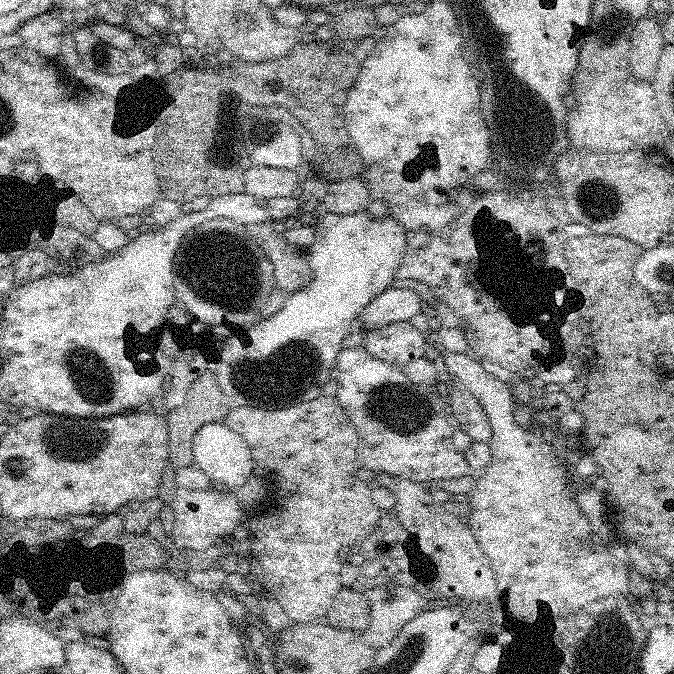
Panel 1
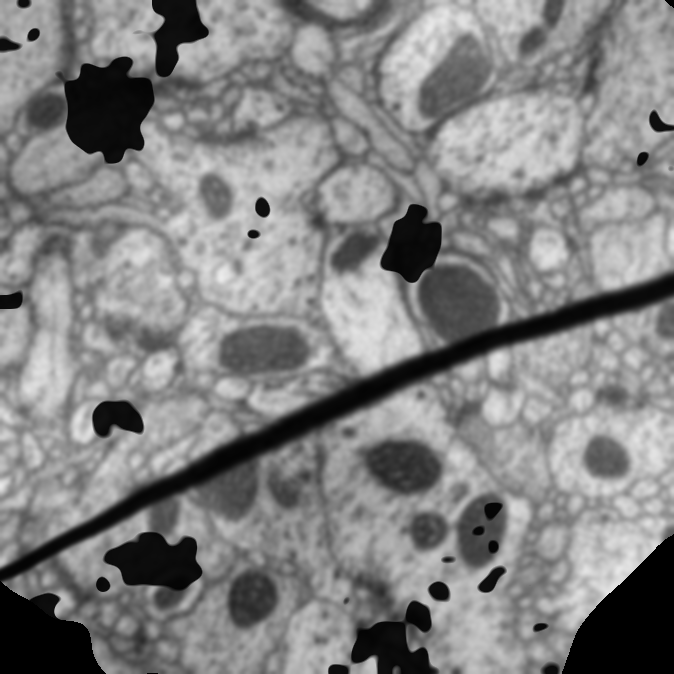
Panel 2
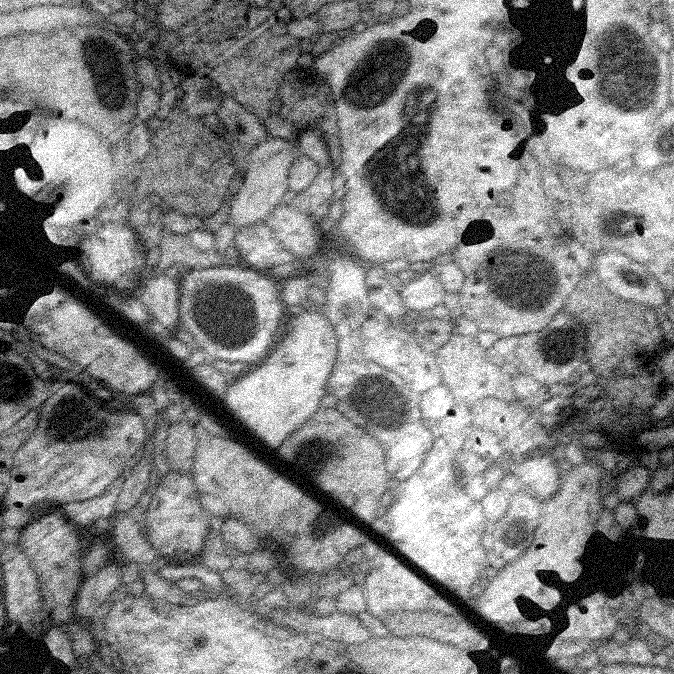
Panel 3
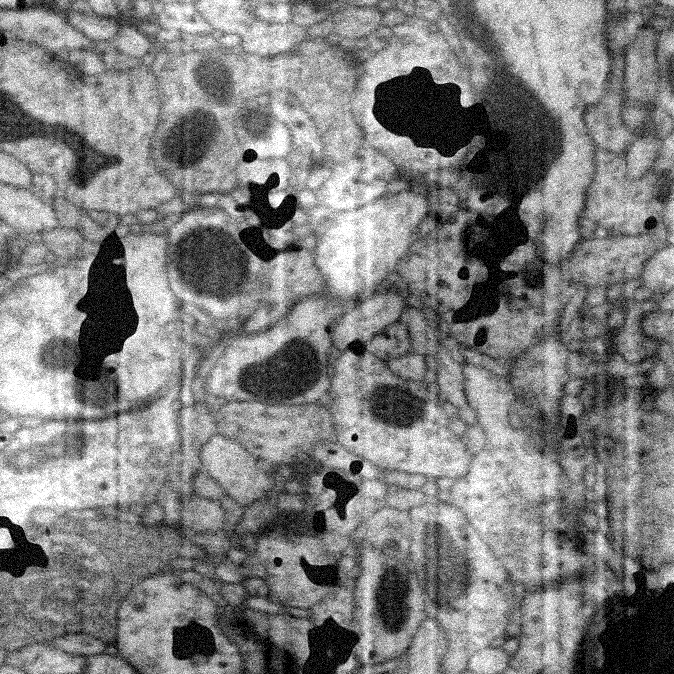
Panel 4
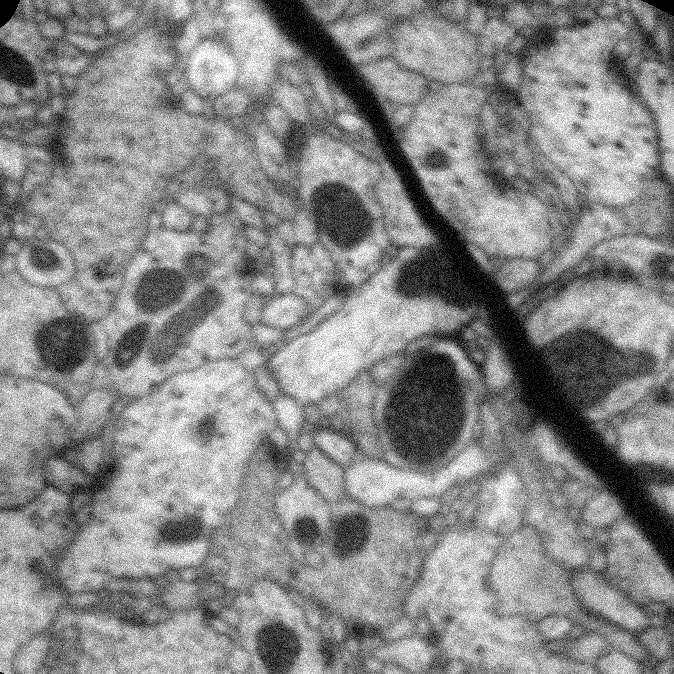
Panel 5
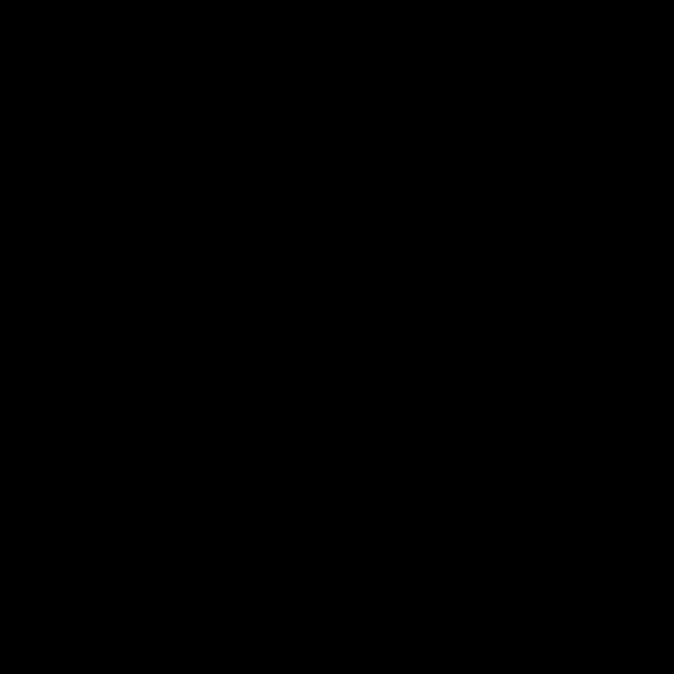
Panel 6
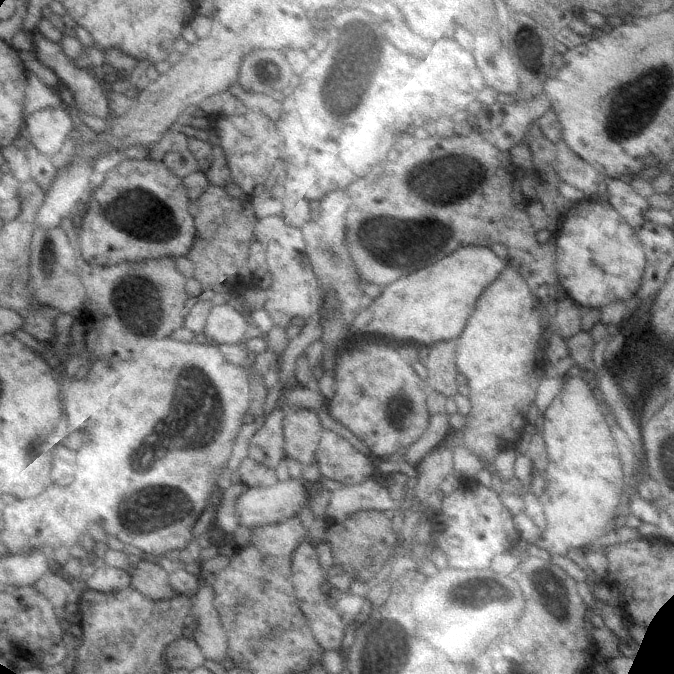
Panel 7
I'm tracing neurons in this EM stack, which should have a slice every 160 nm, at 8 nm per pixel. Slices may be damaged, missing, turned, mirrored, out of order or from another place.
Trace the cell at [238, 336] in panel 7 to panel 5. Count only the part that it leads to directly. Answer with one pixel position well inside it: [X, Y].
[281, 310]

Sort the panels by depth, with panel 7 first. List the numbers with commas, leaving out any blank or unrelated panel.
7, 3, 2, 5, 1, 4

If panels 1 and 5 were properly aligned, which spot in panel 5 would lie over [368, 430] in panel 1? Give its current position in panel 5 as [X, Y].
[375, 202]

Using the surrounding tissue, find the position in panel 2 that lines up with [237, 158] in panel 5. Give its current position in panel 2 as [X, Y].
[156, 429]

